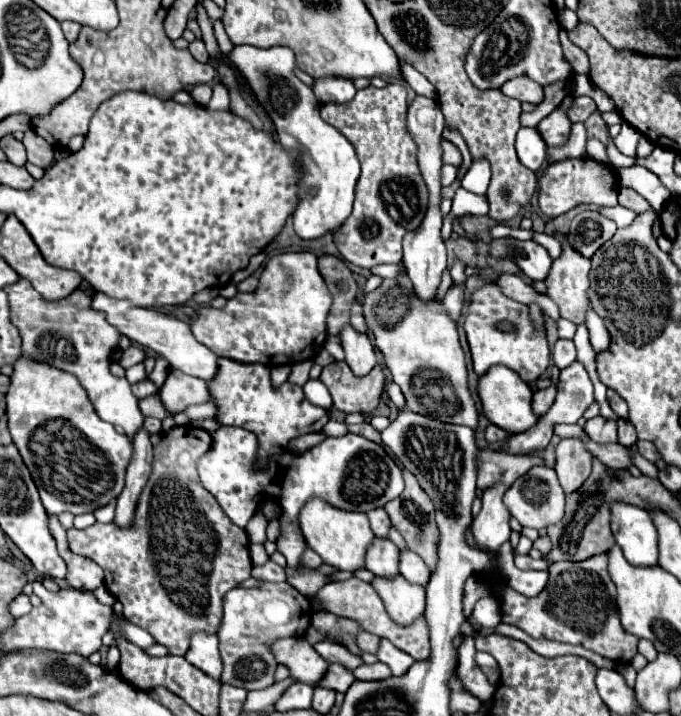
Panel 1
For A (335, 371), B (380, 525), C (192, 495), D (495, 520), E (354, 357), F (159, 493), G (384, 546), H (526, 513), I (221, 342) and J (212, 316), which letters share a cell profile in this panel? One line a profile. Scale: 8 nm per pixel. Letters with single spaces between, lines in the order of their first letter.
A
B
C F
D
E
G
H
I J

